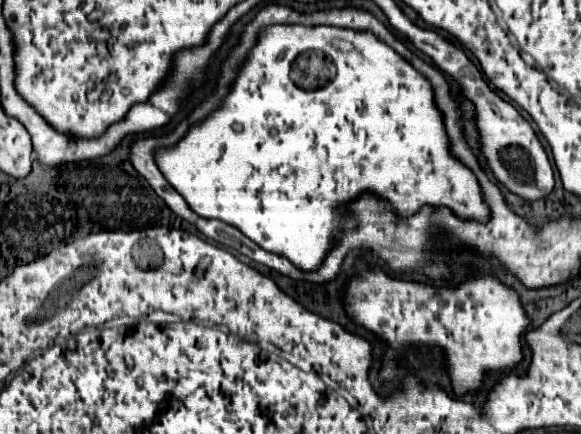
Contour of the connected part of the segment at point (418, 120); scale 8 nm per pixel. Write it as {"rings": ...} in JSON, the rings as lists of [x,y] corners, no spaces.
{"rings":[[[289,24],[269,26],[267,30],[261,32],[257,46],[251,50],[223,106],[201,124],[195,124],[187,132],[187,136],[179,140],[173,148],[163,148],[161,152],[157,152],[157,166],[167,176],[169,184],[189,202],[193,212],[197,212],[203,218],[217,218],[221,222],[239,228],[247,238],[255,240],[261,248],[275,254],[283,254],[301,270],[319,268],[325,252],[331,248],[331,240],[339,234],[339,230],[343,228],[347,230],[355,226],[355,220],[341,216],[337,206],[357,198],[365,190],[371,190],[381,198],[387,198],[397,208],[397,212],[405,216],[417,212],[421,204],[445,204],[461,218],[475,218],[479,222],[489,220],[489,210],[483,202],[483,194],[477,184],[477,178],[471,174],[467,166],[463,166],[447,150],[447,134],[443,128],[443,118],[433,104],[431,84],[411,64],[401,60],[397,52],[393,52],[387,44],[383,44],[369,32],[355,32],[355,30],[329,28],[329,26],[317,26],[317,28],[289,26]]]}

